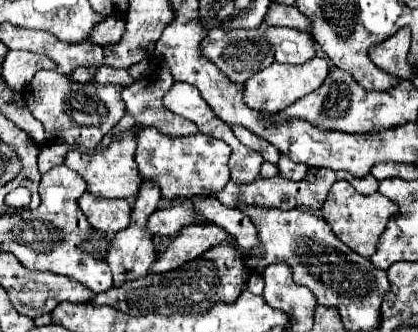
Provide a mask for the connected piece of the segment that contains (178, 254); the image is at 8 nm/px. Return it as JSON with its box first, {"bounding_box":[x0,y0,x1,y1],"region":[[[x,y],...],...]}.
{"bounding_box":[151,223,237,273],"region":[[[195,223],[181,229],[181,233],[169,243],[163,255],[151,265],[151,273],[167,273],[171,269],[181,267],[187,261],[203,255],[205,249],[211,249],[221,243],[233,243],[237,249],[237,241],[227,235],[227,231],[213,223]]]}

